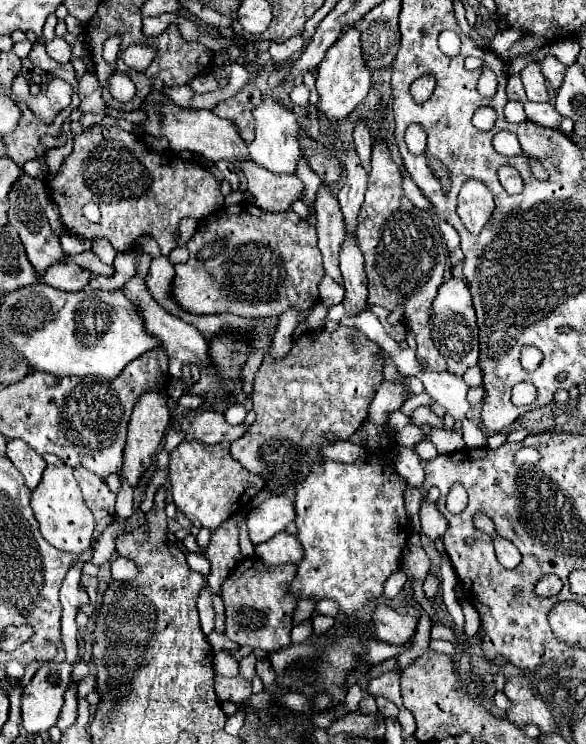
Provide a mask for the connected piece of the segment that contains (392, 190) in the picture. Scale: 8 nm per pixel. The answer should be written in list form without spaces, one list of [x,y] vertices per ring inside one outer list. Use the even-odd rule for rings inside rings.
[[[378,138],[372,148],[372,170],[366,200],[360,208],[356,242],[364,254],[366,276],[368,276],[368,304],[380,304],[394,310],[396,304],[404,302],[404,320],[416,334],[418,360],[426,362],[428,370],[444,370],[446,362],[436,350],[430,338],[430,314],[432,302],[444,278],[446,246],[444,238],[430,216],[430,212],[418,210],[402,190],[402,170],[392,162],[388,146]]]

